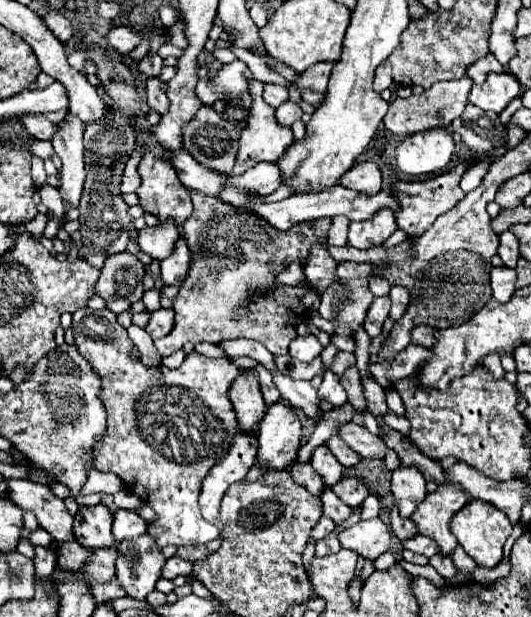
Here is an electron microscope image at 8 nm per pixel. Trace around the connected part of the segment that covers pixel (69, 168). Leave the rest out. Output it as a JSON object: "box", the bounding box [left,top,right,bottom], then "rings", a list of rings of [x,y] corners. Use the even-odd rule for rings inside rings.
{"box":[52,114,84,208],"rings":[[[70,114],[66,126],[62,126],[62,130],[58,130],[58,134],[54,134],[52,138],[52,146],[62,160],[62,170],[58,176],[60,180],[58,192],[66,208],[76,208],[82,194],[82,184],[84,184],[82,132],[84,124]]]}

